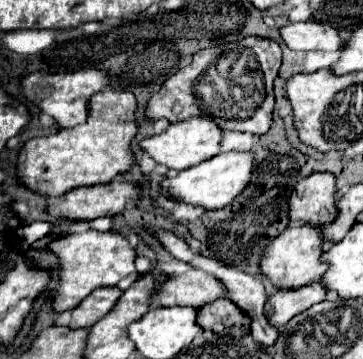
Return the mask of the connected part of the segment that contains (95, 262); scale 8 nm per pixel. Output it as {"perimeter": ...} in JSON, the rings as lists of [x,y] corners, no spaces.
{"perimeter":[[[89,230],[83,234],[69,234],[69,236],[61,236],[55,242],[51,242],[49,248],[61,258],[61,282],[57,286],[57,298],[55,298],[57,312],[73,310],[95,288],[117,286],[123,278],[137,274],[135,248],[119,232]]]}

